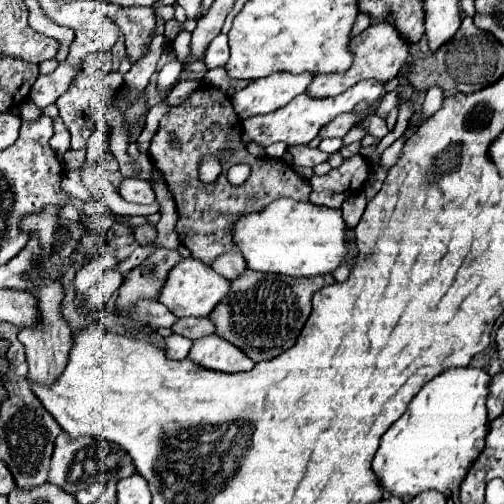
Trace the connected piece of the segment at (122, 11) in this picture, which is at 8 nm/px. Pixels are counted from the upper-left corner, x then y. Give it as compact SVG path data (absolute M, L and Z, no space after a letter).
M108 6L110 18L120 28L120 34L126 38L126 56L134 64L140 60L150 46L150 34L154 30L154 12L152 8L116 8Z

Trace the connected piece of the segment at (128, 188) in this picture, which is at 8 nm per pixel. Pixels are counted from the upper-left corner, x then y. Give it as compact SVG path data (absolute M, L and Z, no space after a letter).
M136 178L122 180L120 196L126 202L134 202L134 204L152 204L156 200L152 186L146 180L136 180Z

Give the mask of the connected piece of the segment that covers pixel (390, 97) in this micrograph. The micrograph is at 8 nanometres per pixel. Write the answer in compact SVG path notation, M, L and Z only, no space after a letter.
M397 87L394 91L388 93L381 101L377 115L381 118L386 118L388 112L390 112L393 108L395 108L399 103L399 87Z

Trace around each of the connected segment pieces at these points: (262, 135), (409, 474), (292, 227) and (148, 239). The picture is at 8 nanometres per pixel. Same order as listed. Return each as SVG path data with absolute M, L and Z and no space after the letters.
M362 80L358 84L354 84L352 88L348 88L346 92L334 96L334 98L310 98L306 92L296 96L290 104L286 104L284 108L278 108L276 112L264 114L264 116L254 116L242 122L242 142L256 142L260 146L270 146L274 142L284 142L288 146L296 146L296 144L308 144L310 140L314 140L320 132L322 126L326 126L330 120L334 120L338 114L350 112L360 100L366 100L370 104L374 104L384 92L384 84L376 84L376 80Z
M450 368L432 378L410 402L404 416L382 438L372 470L392 496L416 496L426 490L458 496L460 482L484 448L488 434L486 394L490 376L480 368Z
M274 200L260 212L240 216L232 226L234 244L240 248L250 270L286 276L318 276L334 272L346 256L344 236L346 224L340 210L296 200Z
M152 224L134 226L134 228L132 228L132 232L134 232L134 238L138 240L138 244L140 244L140 246L148 246L148 244L152 244L152 242L154 242L154 238L156 238L156 228L154 228Z

